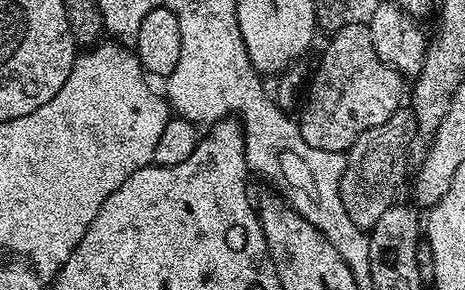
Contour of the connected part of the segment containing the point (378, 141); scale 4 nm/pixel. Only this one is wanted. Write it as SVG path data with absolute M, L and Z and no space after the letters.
M397 111L390 119L386 119L386 123L382 123L378 127L370 127L370 131L361 135L346 154L348 162L346 163L346 171L340 180L340 198L346 207L346 213L350 215L350 219L359 229L371 230L372 225L378 223L378 219L382 219L382 215L386 215L388 208L397 204L399 197L396 196L399 195L400 184L404 181L403 175L400 174L400 156L404 153L408 132L411 134L414 129L409 114L405 113L404 111Z

